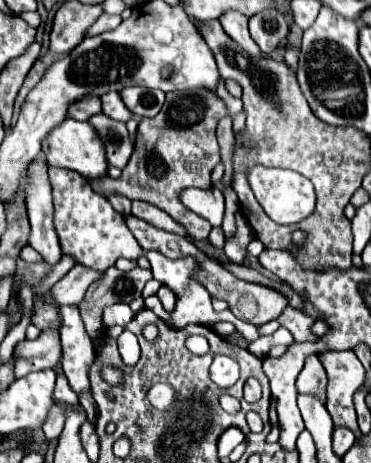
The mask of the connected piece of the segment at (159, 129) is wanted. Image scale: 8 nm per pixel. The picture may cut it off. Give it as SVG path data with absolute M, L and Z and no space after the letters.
M191 89L187 93L179 93L179 91L167 93L167 101L165 101L163 109L159 111L159 115L155 115L153 119L141 119L139 121L135 151L143 151L143 153L133 153L131 155L129 165L123 169L119 179L105 177L101 181L89 181L91 187L97 193L121 193L121 195L129 197L131 201L133 199L147 201L147 203L163 209L179 225L183 225L191 239L205 241L209 231L211 231L211 223L207 219L199 217L197 213L193 213L191 209L187 209L179 201L179 195L187 187L199 187L199 189L209 189L211 187L211 171L219 163L219 145L217 145L217 137L215 137L215 127L217 127L219 119L223 119L225 115L229 115L227 105L223 103L223 99L217 93L211 93L211 89L199 89L199 91Z

